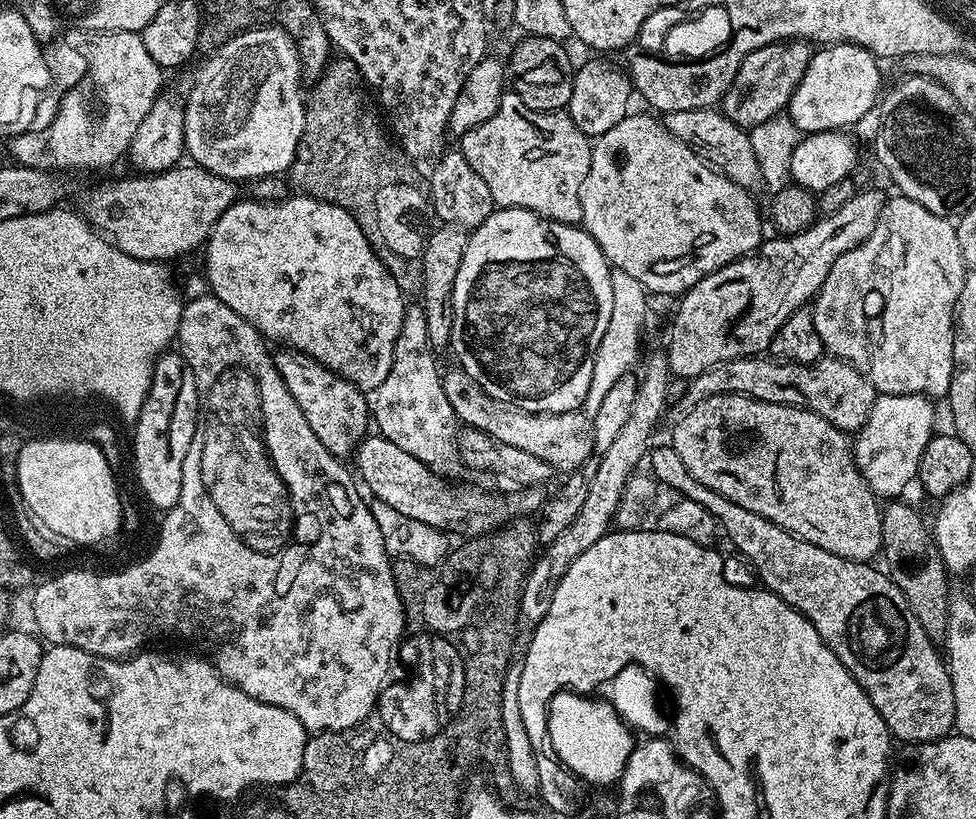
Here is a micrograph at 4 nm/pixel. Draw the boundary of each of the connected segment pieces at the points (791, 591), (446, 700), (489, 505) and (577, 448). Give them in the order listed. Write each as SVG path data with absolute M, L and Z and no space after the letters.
M671 446L665 448L653 447L647 453L646 464L650 469L651 475L654 477L657 485L673 488L683 499L693 500L700 506L704 506L706 510L713 515L718 521L719 527L728 535L728 540L756 567L756 572L760 575L759 583L767 588L769 592L773 592L778 598L782 598L794 610L798 610L810 623L814 626L814 630L818 630L818 634L822 638L822 642L826 642L826 646L830 646L830 650L834 650L834 654L842 662L842 666L846 666L846 670L850 670L850 674L858 682L858 686L862 686L862 690L870 698L870 702L874 706L874 710L878 710L878 714L882 714L882 718L886 722L889 732L897 741L905 740L908 746L917 744L935 744L936 741L945 739L953 731L956 722L956 707L954 706L954 686L952 679L948 673L948 665L945 657L938 651L937 645L926 634L926 630L922 630L922 622L918 622L918 618L914 614L914 610L910 610L910 606L906 602L906 598L902 594L902 590L898 590L898 586L892 581L887 571L880 572L871 563L862 560L847 560L846 558L838 558L838 554L830 554L826 550L822 550L818 546L814 546L810 542L806 542L802 538L798 538L793 532L786 531L782 526L778 526L774 522L770 522L766 518L762 518L762 514L754 514L750 510L745 510L742 506L738 506L734 502L730 502L726 498L722 498L722 494L718 494L714 490L710 490L710 486L702 486L702 482L698 482L694 478L694 474L690 474L686 470L686 462L682 462L682 458L678 458L676 449Z
M427 630L417 633L417 636L409 635L398 648L399 663L401 660L408 671L404 680L385 683L377 697L377 715L404 744L430 740L443 732L456 716L464 697L464 660L460 652L446 638Z
M368 434L365 435L364 439L360 441L360 444L356 447L356 451L354 453L354 461L356 460L356 468L355 471L358 473L360 471L359 479L362 481L364 479L363 487L367 489L369 488L370 491L373 493L371 494L375 499L381 500L382 502L386 502L386 506L392 506L399 513L408 515L412 519L417 519L418 522L425 523L426 526L438 528L441 530L451 530L450 528L457 528L460 532L468 532L466 533L469 537L477 537L484 535L485 532L492 532L496 528L500 528L503 524L507 524L509 520L513 518L524 518L527 517L529 514L528 512L532 512L535 510L536 507L539 506L540 503L543 505L546 500L546 493L544 494L544 488L537 486L537 487L521 487L519 490L512 490L514 492L510 493L509 496L499 496L496 492L483 492L480 488L463 488L460 484L452 484L456 482L449 482L445 477L435 473L432 471L431 468L427 468L425 464L422 462L418 462L418 458L414 458L410 454L406 454L406 450L402 450L402 446L394 446L394 442L390 442L384 436L379 434Z
M452 366L449 372L447 369L441 375L440 385L442 390L446 390L446 398L461 425L477 428L498 442L526 450L549 463L557 473L569 474L578 470L596 452L593 421L583 411L521 412L519 408L490 398L490 394L486 394L486 390L482 390L478 382L474 382L474 378L470 378L470 374L466 374L459 366Z

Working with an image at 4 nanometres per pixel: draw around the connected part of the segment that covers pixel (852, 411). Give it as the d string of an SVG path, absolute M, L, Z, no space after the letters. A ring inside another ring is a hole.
M759 355L734 357L720 362L702 374L688 380L686 394L674 406L677 417L686 415L698 402L715 396L749 396L771 404L788 404L792 408L805 408L830 422L845 434L855 434L868 420L877 398L876 387L854 366L844 360L821 358L812 364L797 364L795 360L767 358Z

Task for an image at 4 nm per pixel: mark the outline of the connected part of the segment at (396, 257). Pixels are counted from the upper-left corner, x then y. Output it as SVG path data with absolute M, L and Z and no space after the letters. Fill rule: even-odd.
M329 59L324 66L324 73L311 87L312 93L309 91L306 96L304 133L292 167L286 173L287 179L290 184L292 179L292 184L296 187L293 189L297 193L313 196L315 200L330 202L334 206L342 206L342 210L349 212L366 234L382 266L386 266L394 282L398 282L400 291L405 294L419 293L423 289L420 256L424 253L426 236L412 225L412 215L429 207L428 176L416 169L419 167L412 157L407 156L390 135L373 93L364 83L364 76L352 60Z

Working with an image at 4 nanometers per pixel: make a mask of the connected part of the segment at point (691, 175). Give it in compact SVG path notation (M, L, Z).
M625 114L622 122L618 122L618 126L613 126L610 130L606 130L606 134L595 137L592 145L592 157L590 158L590 174L586 174L586 182L580 191L582 227L594 238L594 242L598 242L602 254L608 259L612 268L630 274L630 278L638 278L638 282L642 282L642 286L647 288L649 293L661 292L664 296L676 298L690 291L700 279L706 278L711 272L726 266L728 263L734 263L740 257L755 253L761 247L760 212L756 209L755 202L752 201L753 193L749 189L735 184L729 176L723 176L722 173L717 172L715 168L701 160L691 148L678 142L674 138L674 134L670 134L655 115L652 116Z

